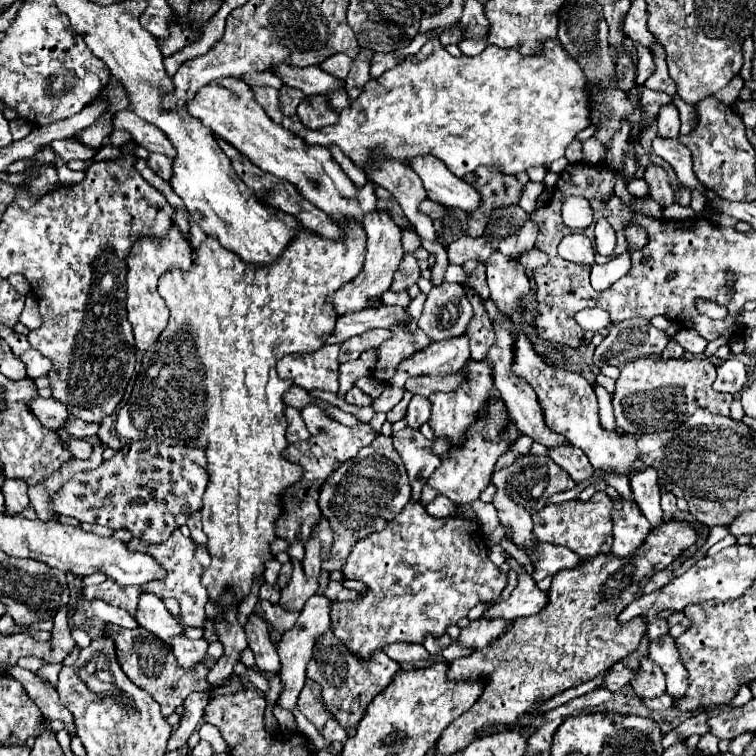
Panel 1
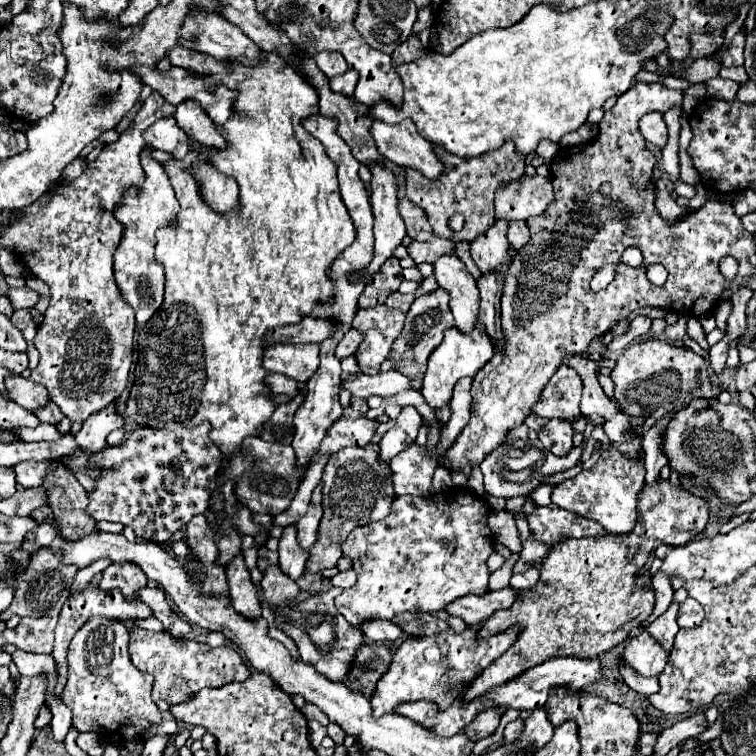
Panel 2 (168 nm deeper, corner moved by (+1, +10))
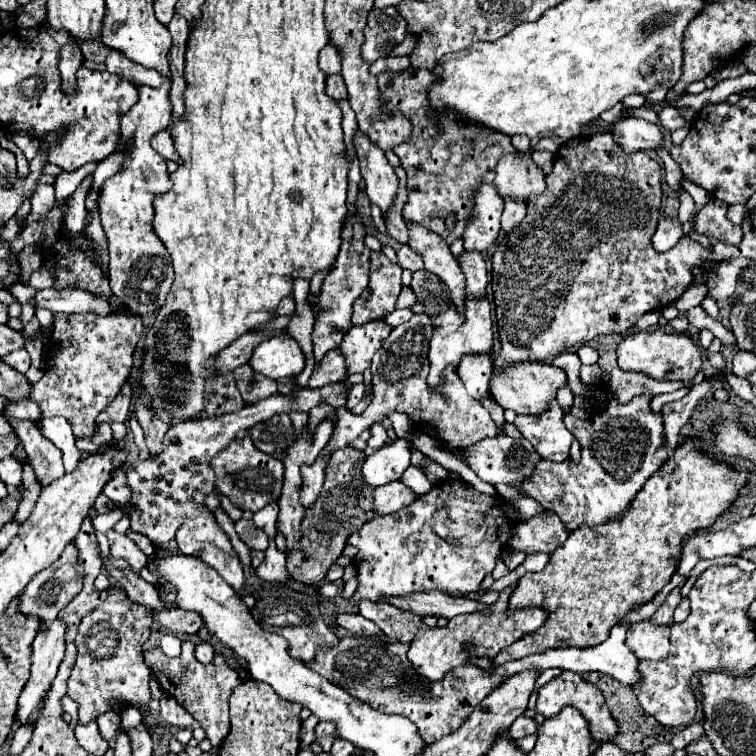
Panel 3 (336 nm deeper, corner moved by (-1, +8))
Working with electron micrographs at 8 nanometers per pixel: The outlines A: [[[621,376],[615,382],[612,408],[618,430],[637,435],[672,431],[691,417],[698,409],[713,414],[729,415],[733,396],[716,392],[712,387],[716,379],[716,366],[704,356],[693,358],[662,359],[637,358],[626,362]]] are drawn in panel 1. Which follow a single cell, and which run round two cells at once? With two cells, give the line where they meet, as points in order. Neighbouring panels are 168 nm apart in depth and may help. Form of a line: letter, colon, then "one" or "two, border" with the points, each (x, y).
A: one

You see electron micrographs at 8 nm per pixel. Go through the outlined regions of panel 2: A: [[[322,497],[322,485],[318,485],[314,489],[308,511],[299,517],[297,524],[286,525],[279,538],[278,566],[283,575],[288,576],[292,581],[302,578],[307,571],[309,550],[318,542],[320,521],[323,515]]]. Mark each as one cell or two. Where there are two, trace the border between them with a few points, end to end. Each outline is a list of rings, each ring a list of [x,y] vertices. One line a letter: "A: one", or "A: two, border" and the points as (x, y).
A: two, border (295, 525), (294, 530), (296, 532), (297, 544), (308, 551)

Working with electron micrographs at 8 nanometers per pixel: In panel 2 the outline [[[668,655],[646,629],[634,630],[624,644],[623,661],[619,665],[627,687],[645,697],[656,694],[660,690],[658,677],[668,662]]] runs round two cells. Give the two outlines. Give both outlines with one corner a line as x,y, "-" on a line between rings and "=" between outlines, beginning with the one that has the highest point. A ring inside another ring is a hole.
646,629
634,630
629,641
623,647
623,663
633,668
639,676
654,679
660,677
668,655
664,648
646,632
=
623,662
620,663
619,670
627,687
632,688
639,695
650,697
650,695
656,694
660,690
658,677
651,679
639,676
633,668
627,667
627,664

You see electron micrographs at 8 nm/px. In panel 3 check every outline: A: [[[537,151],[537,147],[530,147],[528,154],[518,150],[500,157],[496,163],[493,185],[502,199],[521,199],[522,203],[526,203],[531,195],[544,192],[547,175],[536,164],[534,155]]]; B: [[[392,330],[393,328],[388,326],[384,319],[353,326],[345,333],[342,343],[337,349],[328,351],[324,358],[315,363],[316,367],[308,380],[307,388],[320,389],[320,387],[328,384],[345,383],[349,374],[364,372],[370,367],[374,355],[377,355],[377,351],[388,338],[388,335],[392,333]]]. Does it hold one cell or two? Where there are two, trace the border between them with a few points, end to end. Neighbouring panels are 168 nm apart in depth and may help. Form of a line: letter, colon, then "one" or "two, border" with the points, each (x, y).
A: one
B: two, border (338, 347), (343, 355), (348, 374)

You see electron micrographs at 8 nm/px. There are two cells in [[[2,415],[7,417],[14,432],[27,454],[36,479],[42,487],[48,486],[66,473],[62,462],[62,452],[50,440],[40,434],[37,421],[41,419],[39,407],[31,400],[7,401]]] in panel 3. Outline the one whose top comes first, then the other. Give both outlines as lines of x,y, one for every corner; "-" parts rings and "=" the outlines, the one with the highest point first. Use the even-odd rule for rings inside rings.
31,400
7,401
4,403
2,415
17,421
39,421
41,413
39,407
=
7,418
27,454
36,479
42,487
48,486
52,480
57,480
66,473
62,462
62,452
50,440
40,434
37,421
17,421

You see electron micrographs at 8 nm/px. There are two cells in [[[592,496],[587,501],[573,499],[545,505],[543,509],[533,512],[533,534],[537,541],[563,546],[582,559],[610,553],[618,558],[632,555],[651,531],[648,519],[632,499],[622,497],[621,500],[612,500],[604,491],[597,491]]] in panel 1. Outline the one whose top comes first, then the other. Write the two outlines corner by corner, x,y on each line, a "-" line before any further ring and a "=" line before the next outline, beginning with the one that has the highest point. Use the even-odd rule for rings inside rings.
597,491
591,499
564,501
561,504
545,505
532,513
533,534
537,541
563,546
580,558
592,558
599,554
610,554
613,543
612,518
614,502
604,491
=
622,497
621,500
612,500
614,511
612,518
612,555
625,558
632,555
651,531
648,519
639,511
636,502

